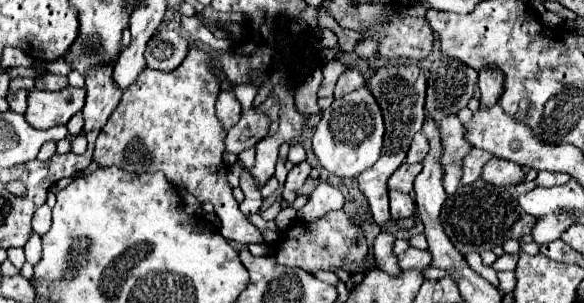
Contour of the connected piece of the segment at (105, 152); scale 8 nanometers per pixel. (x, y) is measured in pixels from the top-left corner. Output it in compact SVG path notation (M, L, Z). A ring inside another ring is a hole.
M200 48L190 50L188 56L184 58L184 62L172 72L144 68L140 72L136 84L132 84L132 88L128 88L128 92L122 94L118 108L112 112L106 126L100 130L92 160L100 168L118 166L126 172L136 172L136 174L162 172L174 188L184 188L186 192L196 196L200 202L212 202L212 206L222 222L220 234L226 240L240 240L242 244L262 242L260 230L254 224L250 224L246 220L246 216L240 212L238 202L232 196L232 188L226 180L226 164L222 162L226 130L222 128L216 114L212 114L218 94L220 94L220 80L214 74L210 56Z

